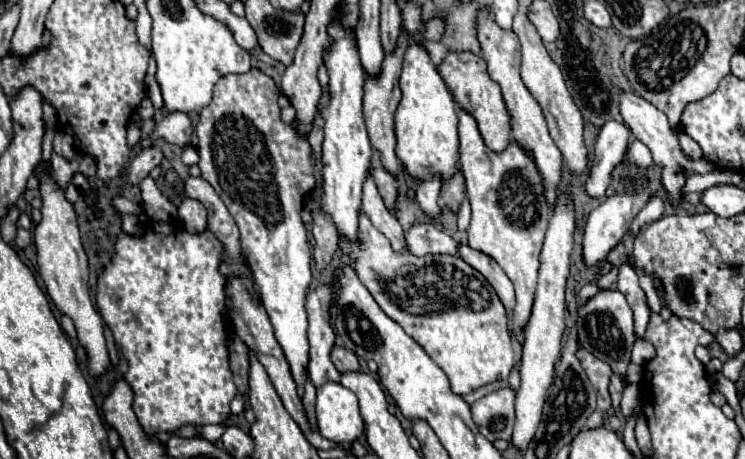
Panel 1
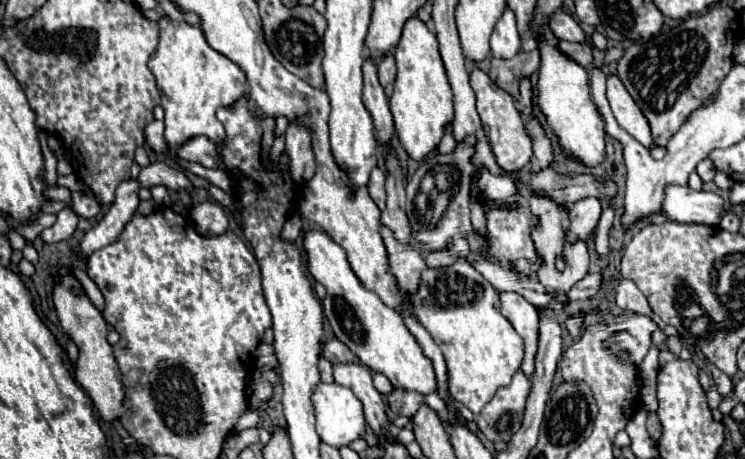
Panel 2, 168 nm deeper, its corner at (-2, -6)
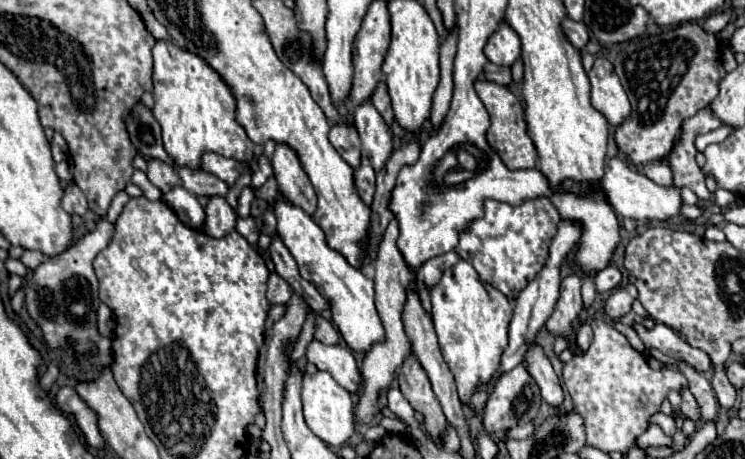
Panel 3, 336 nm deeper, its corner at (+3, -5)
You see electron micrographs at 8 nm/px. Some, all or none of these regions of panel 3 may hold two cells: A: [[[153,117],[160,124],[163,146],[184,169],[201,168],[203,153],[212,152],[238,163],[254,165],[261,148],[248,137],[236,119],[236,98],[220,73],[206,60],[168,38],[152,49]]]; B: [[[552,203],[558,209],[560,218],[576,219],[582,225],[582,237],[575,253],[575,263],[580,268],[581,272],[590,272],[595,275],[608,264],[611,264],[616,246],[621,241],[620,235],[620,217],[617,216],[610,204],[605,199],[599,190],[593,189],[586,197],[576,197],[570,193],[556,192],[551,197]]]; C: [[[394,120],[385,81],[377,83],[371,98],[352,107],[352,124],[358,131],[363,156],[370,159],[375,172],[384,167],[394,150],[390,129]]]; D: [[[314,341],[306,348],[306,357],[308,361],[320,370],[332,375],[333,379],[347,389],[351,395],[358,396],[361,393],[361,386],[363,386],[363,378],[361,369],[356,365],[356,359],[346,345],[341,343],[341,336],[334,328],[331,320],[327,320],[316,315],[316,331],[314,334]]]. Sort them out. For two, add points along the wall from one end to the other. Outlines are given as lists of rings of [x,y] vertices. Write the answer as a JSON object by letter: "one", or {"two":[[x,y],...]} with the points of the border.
{"A":"one","B":"one","C":{"two":[[371,97],[373,106],[389,126]]},"D":{"two":[[315,339],[329,345],[340,343]]}}

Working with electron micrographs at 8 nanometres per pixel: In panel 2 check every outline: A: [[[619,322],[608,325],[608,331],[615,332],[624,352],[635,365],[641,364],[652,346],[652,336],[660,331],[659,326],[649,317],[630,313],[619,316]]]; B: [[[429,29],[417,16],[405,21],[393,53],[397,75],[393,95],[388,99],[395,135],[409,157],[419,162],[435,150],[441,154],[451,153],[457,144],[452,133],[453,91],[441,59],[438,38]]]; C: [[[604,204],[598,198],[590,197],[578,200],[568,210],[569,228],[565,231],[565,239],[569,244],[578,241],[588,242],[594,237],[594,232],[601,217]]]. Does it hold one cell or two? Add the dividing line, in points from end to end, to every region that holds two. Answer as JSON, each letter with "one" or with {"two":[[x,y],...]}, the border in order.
{"A":"one","B":{"two":[[451,125],[448,124],[444,128],[436,149]]},"C":"one"}

